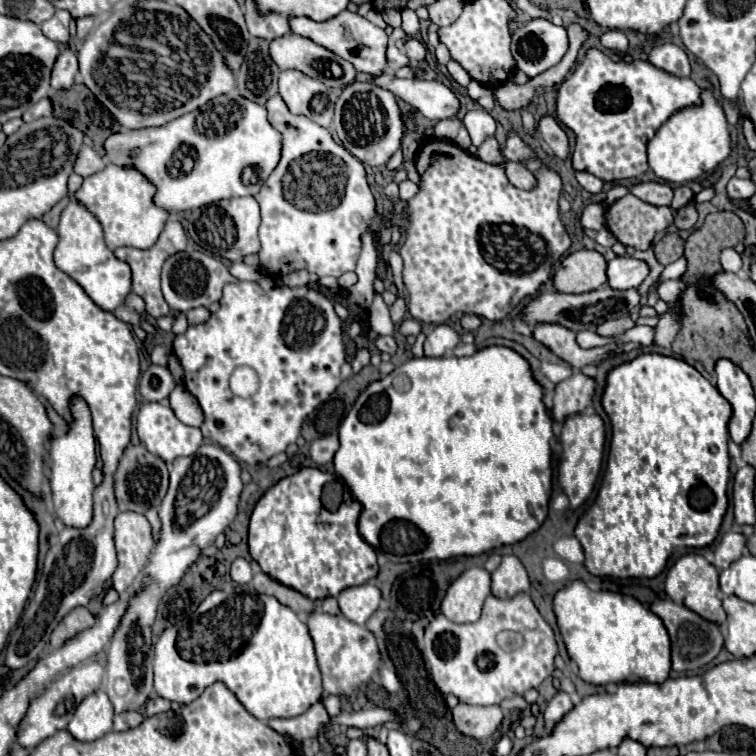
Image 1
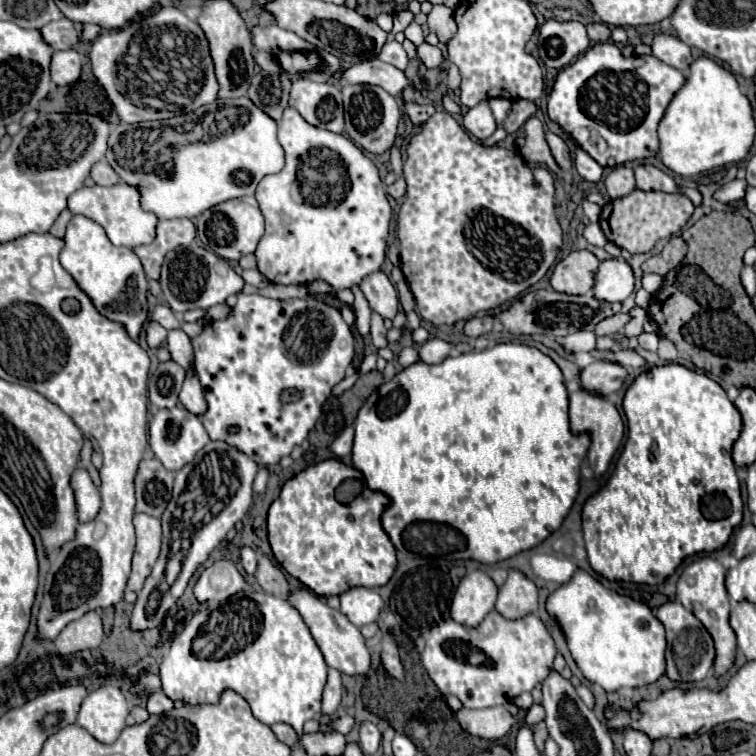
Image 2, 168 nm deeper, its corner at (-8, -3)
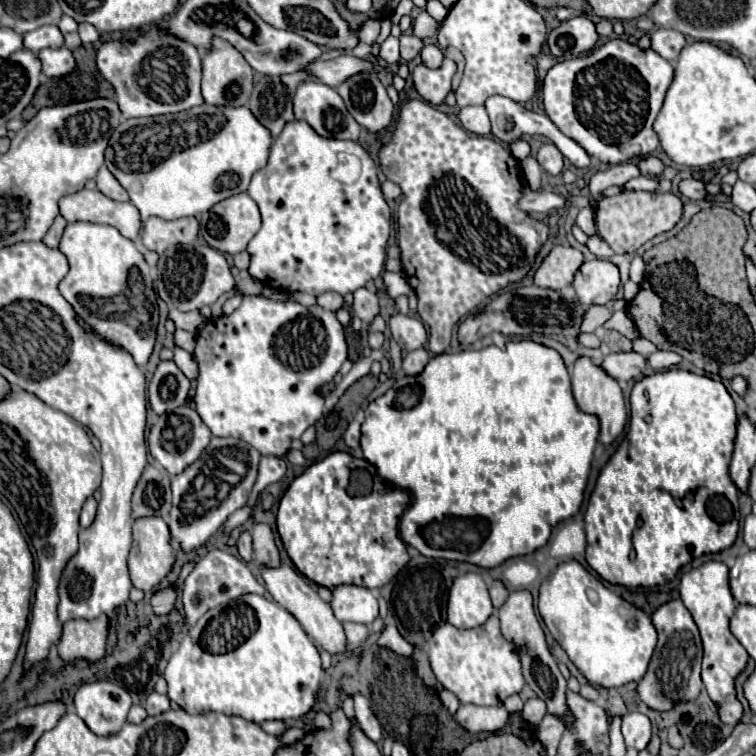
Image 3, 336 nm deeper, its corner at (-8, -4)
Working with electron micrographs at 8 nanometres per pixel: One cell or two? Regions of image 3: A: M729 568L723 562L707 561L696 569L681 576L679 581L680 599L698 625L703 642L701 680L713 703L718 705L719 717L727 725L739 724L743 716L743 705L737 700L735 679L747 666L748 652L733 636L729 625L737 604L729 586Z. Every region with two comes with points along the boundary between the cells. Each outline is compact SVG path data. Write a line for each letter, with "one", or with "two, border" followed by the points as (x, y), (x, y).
A: one

